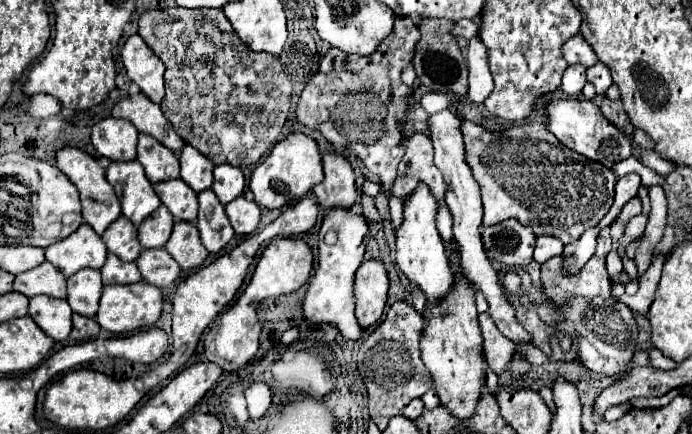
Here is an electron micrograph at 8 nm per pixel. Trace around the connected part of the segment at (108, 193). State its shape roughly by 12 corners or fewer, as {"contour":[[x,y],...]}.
{"contour":[[65,146],[57,168],[77,186],[83,220],[103,234],[121,206],[93,156]]}

